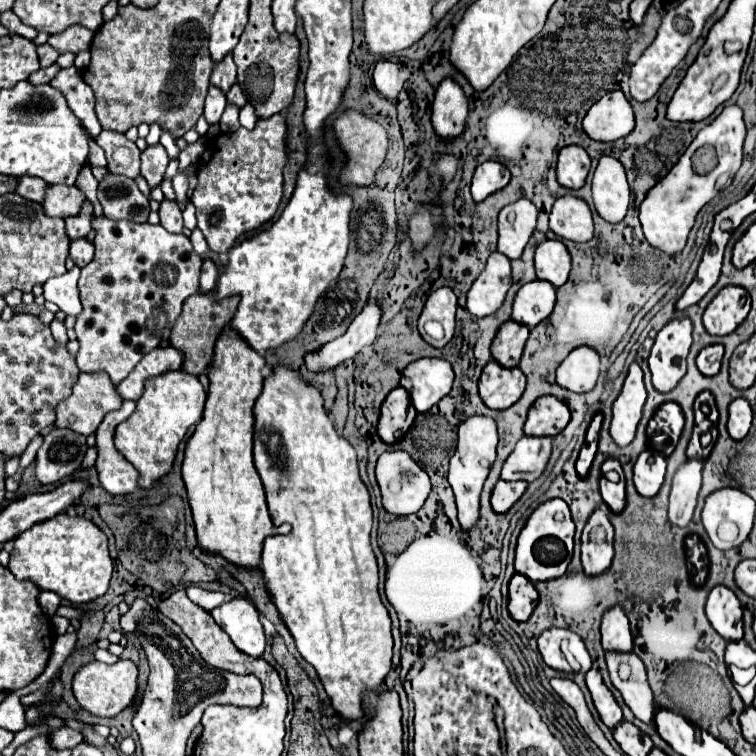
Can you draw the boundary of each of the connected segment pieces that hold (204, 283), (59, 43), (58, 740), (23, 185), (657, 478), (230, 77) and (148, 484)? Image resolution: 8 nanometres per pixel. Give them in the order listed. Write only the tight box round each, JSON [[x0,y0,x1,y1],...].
[[198,260,218,294],[48,26,94,54],[50,728,84,748],[16,176,46,202],[634,450,666,496],[210,54,236,94],[114,370,206,490]]

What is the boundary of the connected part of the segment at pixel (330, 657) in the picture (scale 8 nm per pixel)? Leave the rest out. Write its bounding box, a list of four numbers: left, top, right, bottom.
[254,366,392,720]

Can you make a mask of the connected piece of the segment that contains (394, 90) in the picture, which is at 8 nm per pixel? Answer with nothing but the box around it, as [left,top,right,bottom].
[374,60,402,100]

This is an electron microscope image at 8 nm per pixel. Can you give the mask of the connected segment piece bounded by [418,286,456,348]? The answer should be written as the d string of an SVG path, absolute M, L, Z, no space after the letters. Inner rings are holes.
M446 286L432 292L428 296L428 300L424 304L424 310L420 314L420 320L418 320L418 330L420 330L422 338L434 348L444 348L454 336L454 314L456 314L456 296L454 296L454 292ZM428 320L438 320L444 326L446 336L442 340L434 340L424 332L424 324Z

